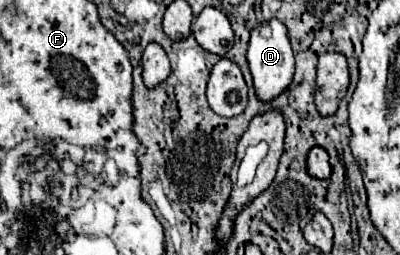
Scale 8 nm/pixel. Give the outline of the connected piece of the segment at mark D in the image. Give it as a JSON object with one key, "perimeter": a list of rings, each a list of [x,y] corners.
{"perimeter":[[[270,20],[264,22],[260,28],[252,30],[250,44],[248,44],[248,66],[254,78],[256,96],[262,102],[272,102],[290,86],[294,76],[294,54],[284,24],[280,24],[278,20]]]}

